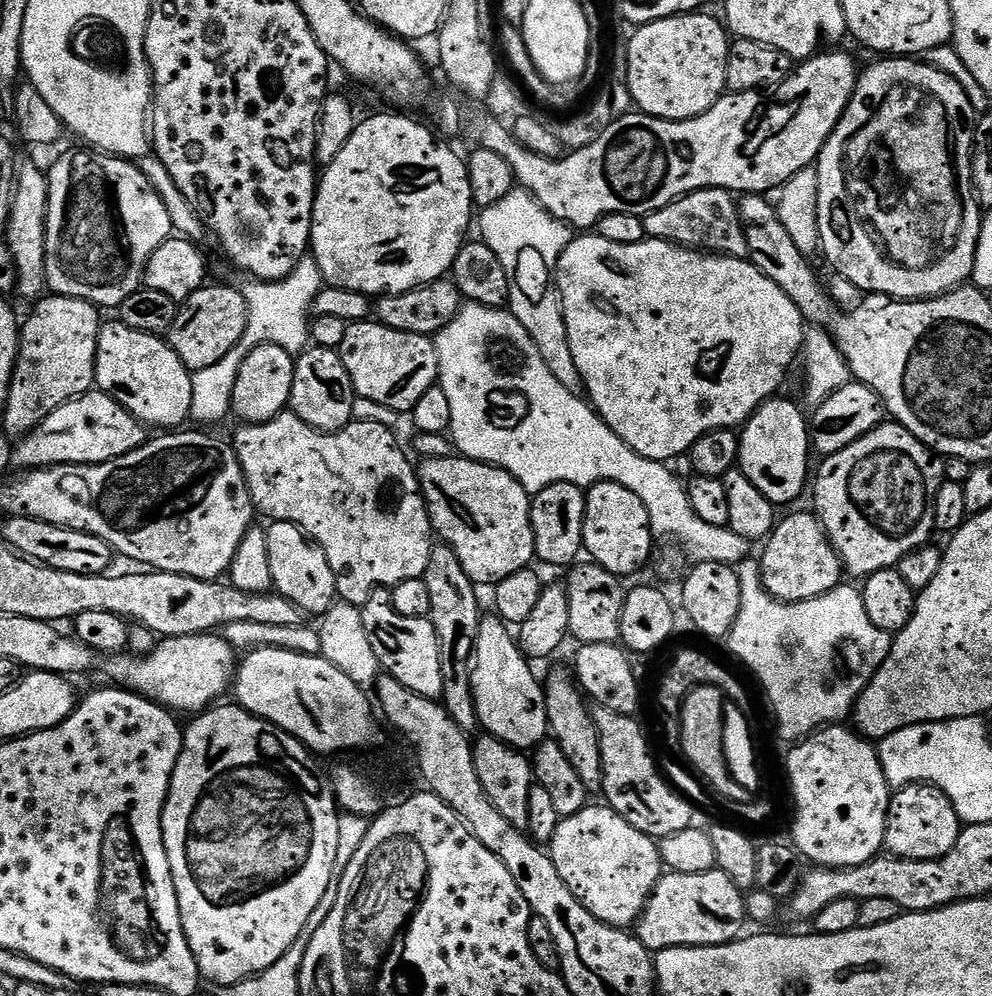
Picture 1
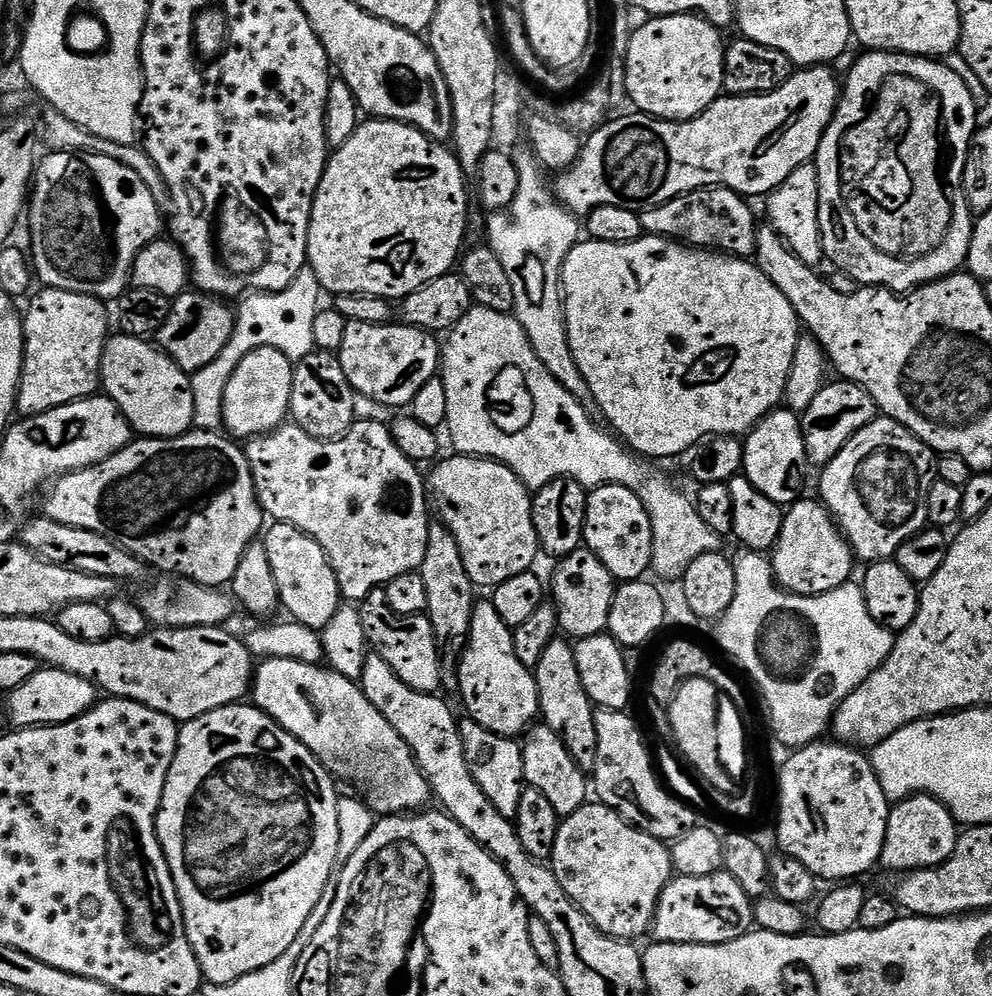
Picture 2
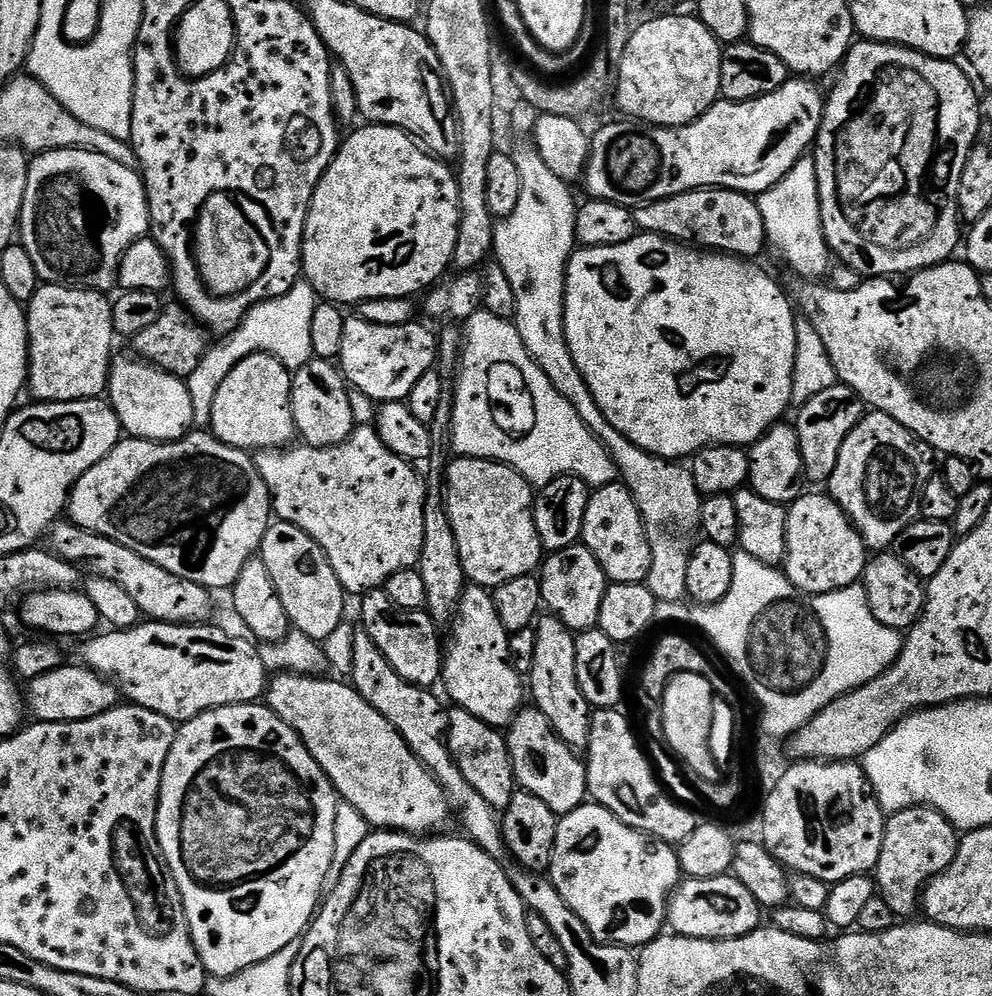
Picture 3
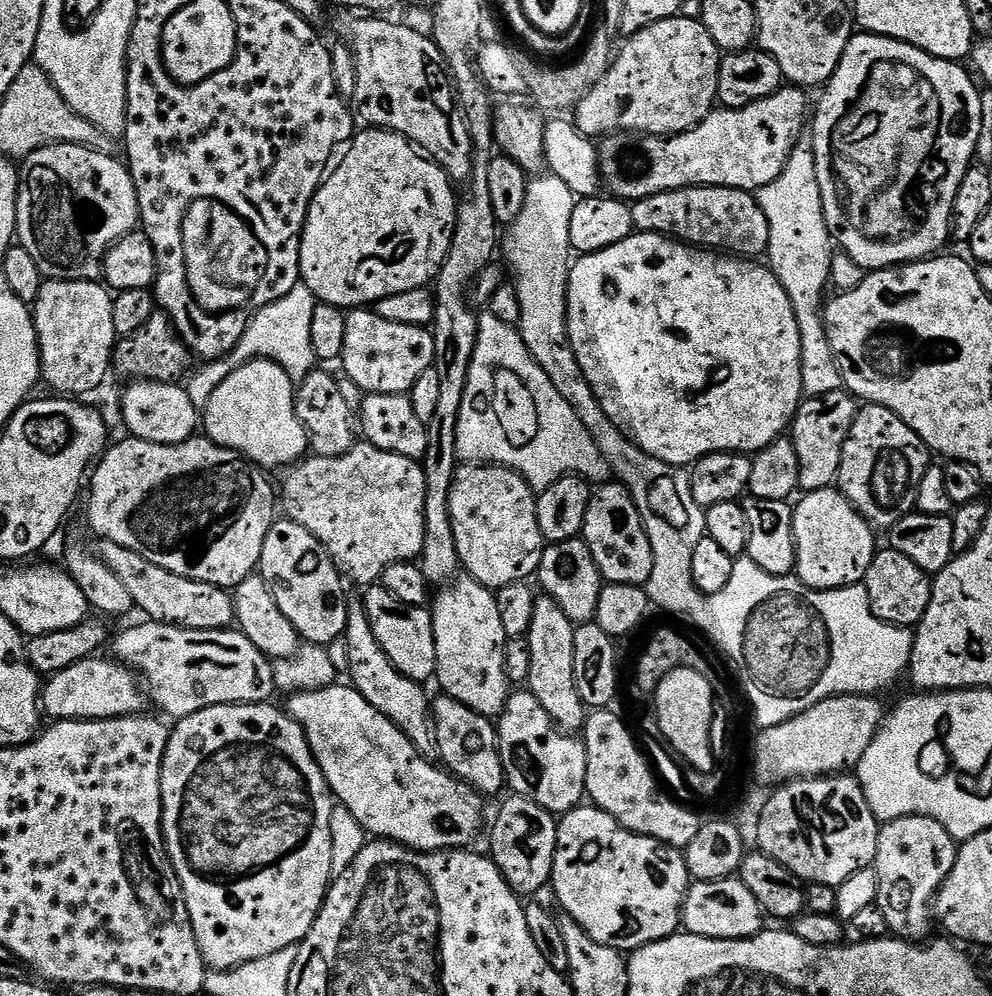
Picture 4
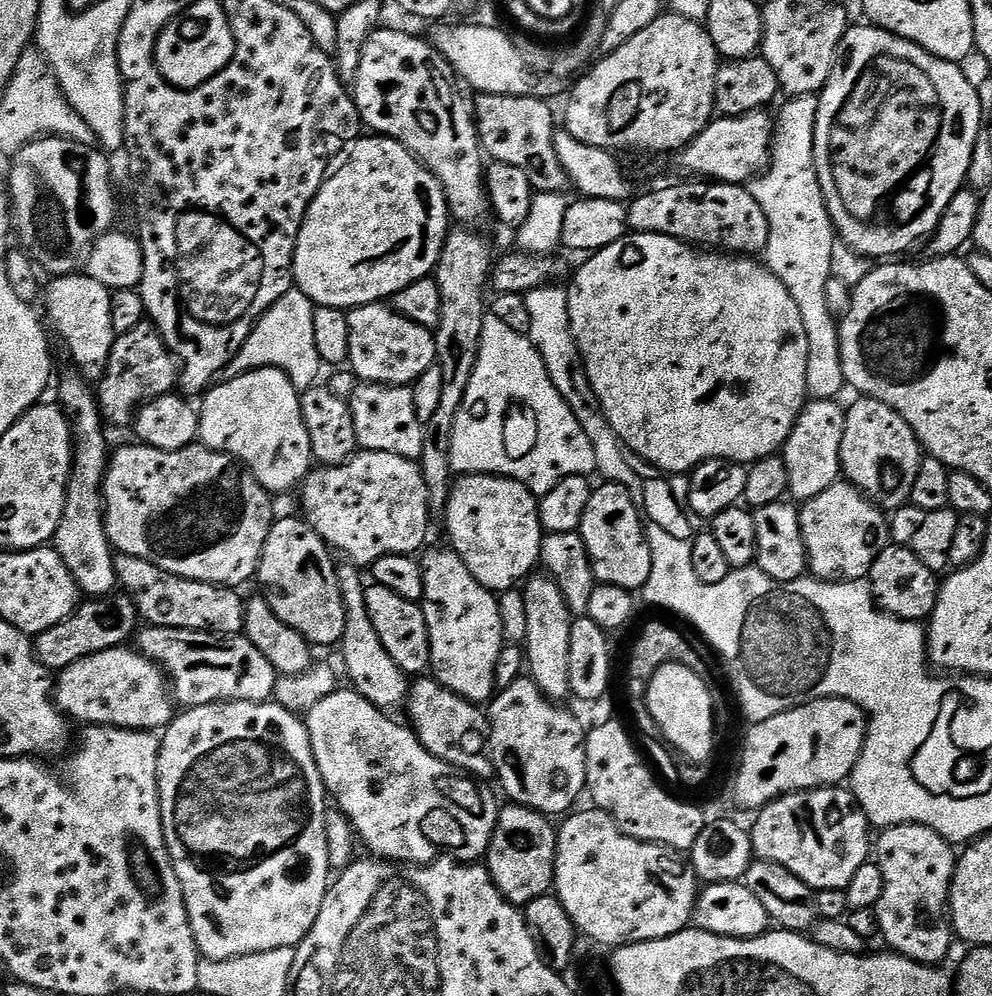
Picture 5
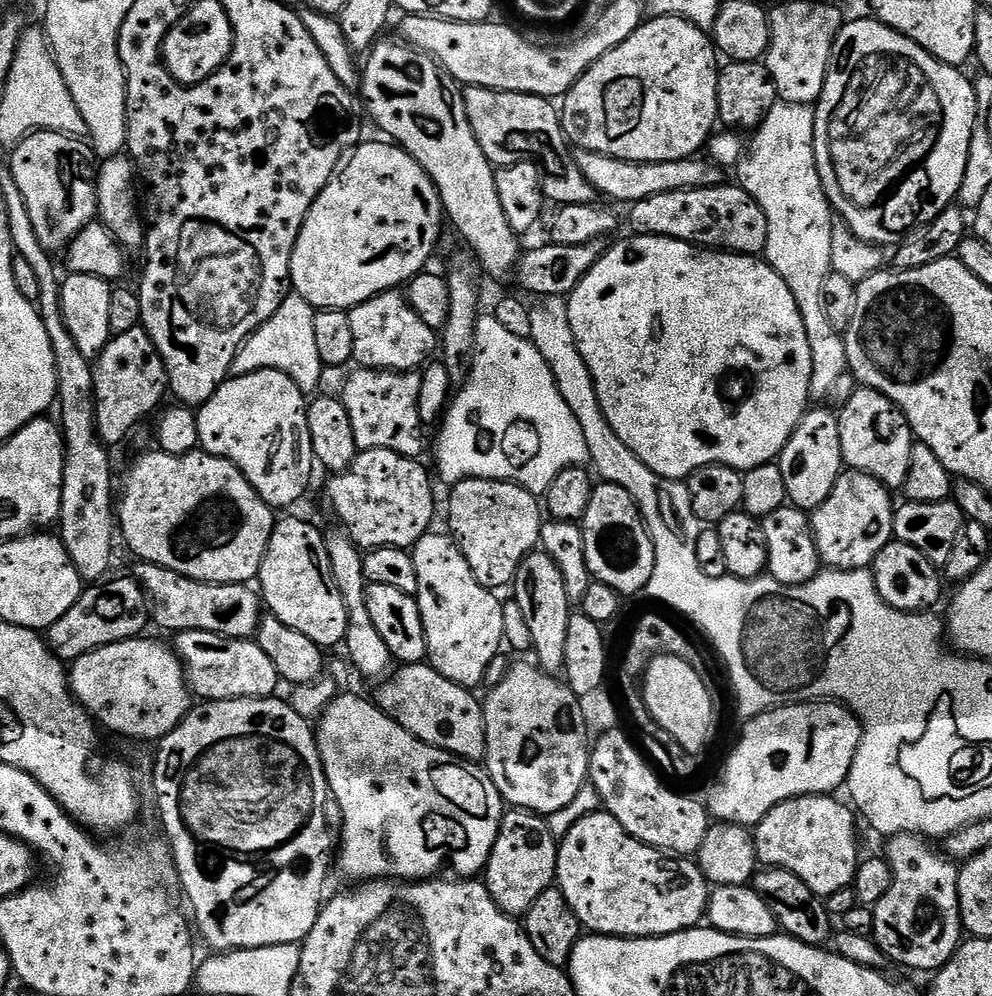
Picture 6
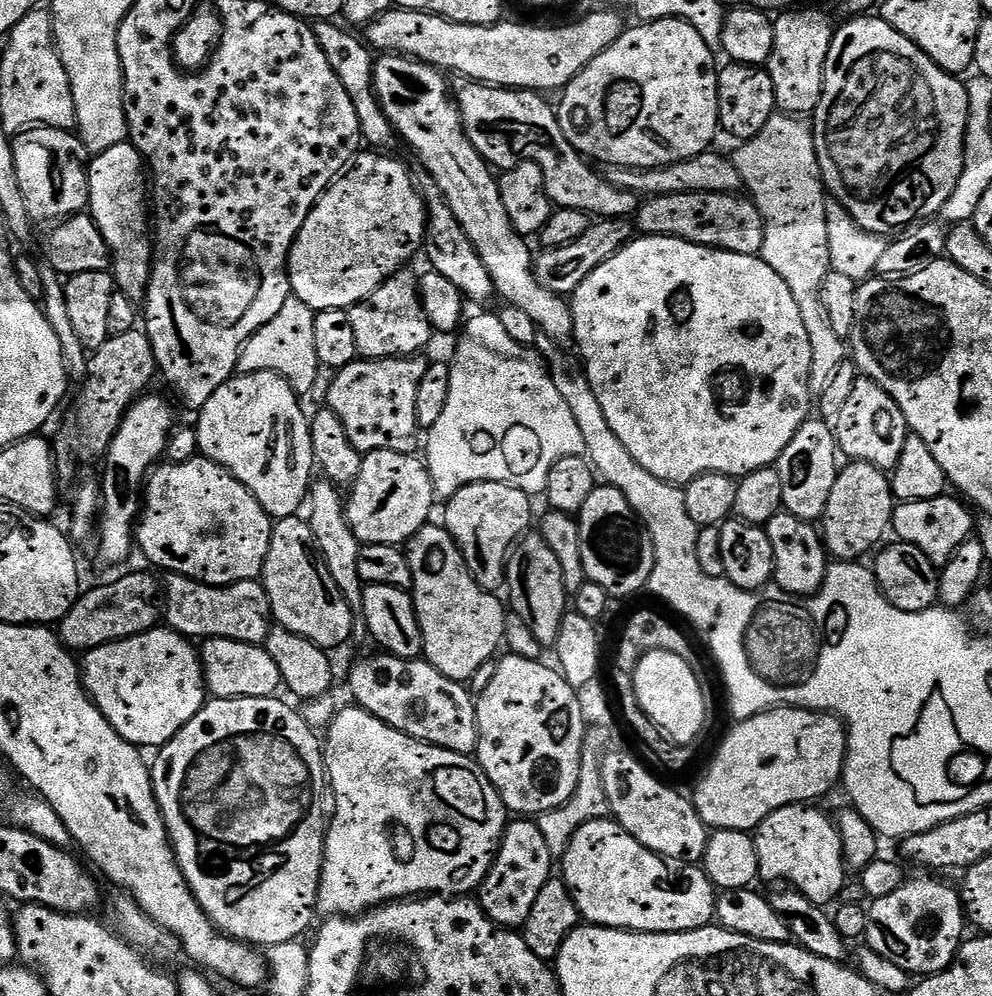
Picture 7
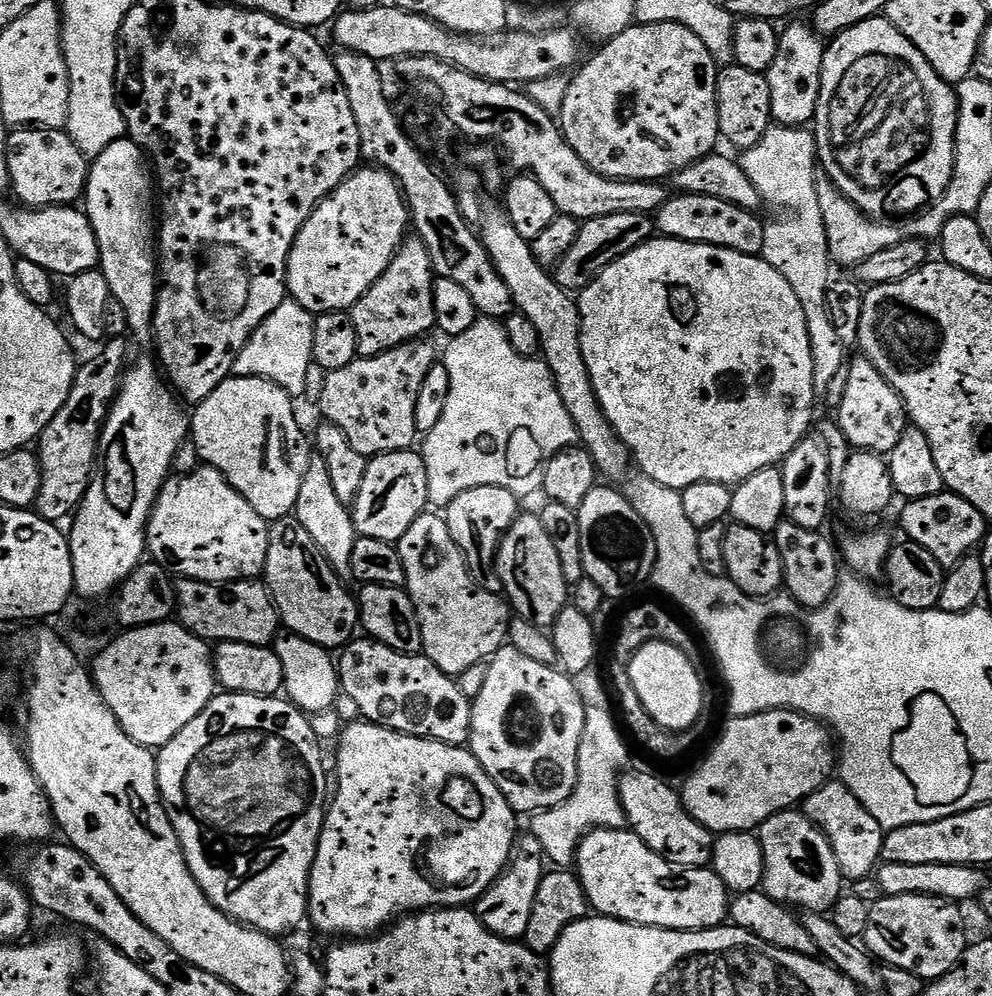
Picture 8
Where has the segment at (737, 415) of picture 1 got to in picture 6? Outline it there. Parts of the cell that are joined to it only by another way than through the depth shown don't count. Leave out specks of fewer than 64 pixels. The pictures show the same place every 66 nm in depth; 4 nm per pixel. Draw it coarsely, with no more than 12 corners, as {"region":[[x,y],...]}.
{"region":[[613,243],[567,297],[662,478],[773,463],[810,338],[755,256]]}

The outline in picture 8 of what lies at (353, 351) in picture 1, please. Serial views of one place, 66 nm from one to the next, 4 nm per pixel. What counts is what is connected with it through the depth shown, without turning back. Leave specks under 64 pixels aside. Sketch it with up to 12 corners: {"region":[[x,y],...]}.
{"region":[[405,239],[350,309],[359,355],[436,328],[426,246]]}

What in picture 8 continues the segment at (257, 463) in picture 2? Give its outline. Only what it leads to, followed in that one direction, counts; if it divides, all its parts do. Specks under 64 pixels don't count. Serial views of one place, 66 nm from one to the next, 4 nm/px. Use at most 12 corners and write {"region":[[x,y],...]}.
{"region":[[419,451],[369,459],[350,511],[396,544],[428,507]]}

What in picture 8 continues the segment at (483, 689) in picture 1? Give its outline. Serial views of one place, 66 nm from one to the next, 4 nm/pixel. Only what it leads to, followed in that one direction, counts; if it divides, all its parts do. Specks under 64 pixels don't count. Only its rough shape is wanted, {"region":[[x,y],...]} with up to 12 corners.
{"region":[[443,515],[398,547],[423,655],[455,678],[505,647]]}

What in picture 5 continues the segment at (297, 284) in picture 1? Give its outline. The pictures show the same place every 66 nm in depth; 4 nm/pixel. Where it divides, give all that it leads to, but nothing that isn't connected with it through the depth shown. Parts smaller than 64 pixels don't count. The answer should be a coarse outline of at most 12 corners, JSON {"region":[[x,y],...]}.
{"region":[[288,292],[252,327],[219,374],[285,372],[296,391],[317,383],[317,305]]}

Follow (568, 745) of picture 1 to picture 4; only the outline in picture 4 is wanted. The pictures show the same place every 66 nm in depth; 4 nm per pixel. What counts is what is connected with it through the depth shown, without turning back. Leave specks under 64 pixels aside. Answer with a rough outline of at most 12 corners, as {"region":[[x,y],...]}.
{"region":[[537,595],[527,691],[553,725],[584,727],[574,682],[577,625]]}

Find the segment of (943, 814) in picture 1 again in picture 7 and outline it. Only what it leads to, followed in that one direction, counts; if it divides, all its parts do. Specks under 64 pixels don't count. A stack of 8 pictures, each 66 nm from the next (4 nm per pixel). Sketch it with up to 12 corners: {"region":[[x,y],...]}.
{"region":[[909,879],[871,901],[867,947],[913,977],[951,968],[960,893]]}

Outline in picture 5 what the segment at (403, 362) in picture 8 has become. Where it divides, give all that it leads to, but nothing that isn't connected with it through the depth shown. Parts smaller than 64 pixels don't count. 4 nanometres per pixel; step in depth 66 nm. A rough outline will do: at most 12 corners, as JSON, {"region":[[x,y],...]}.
{"region":[[360,382],[350,403],[363,451],[419,461],[411,387]]}

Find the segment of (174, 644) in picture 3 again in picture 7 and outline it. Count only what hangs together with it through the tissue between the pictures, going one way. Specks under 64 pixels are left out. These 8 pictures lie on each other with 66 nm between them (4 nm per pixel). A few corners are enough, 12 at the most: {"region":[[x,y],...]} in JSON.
{"region":[[205,639],[213,697],[275,697],[282,681],[267,647]]}

